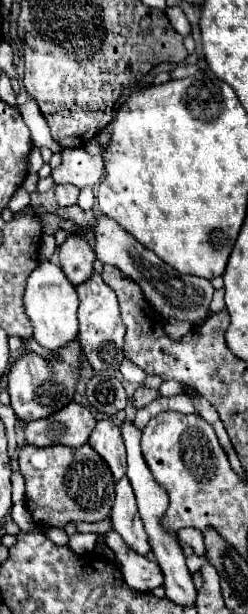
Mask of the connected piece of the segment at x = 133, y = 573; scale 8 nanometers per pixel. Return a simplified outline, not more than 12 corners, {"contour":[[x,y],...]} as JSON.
{"contour":[[115,530],[105,542],[133,590],[163,586],[159,564],[131,550]]}

